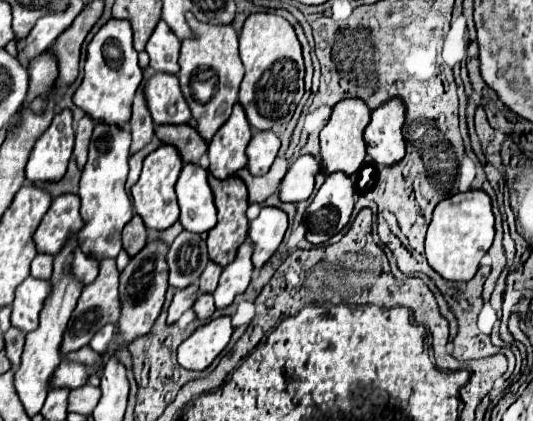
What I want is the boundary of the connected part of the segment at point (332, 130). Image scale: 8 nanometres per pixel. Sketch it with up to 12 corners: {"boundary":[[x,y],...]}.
{"boundary":[[360,97],[334,105],[320,131],[322,169],[352,175],[366,159],[370,109]]}

